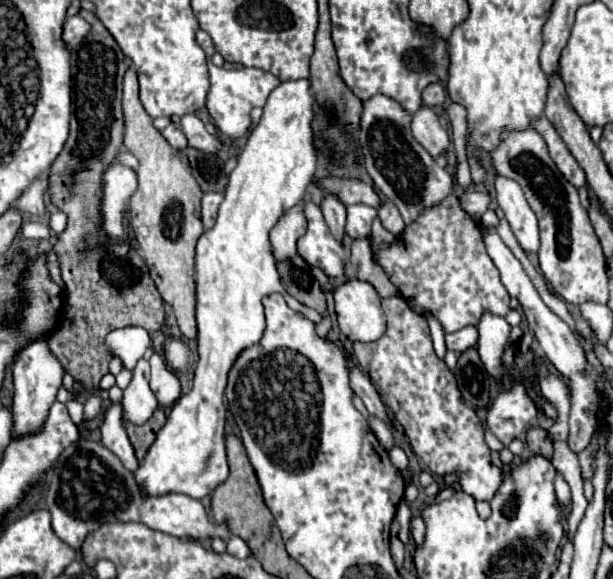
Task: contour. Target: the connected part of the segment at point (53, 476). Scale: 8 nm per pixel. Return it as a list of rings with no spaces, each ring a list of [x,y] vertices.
[[[81,437],[61,453],[55,469],[51,469],[47,477],[45,499],[53,517],[51,527],[55,535],[77,551],[81,549],[85,537],[99,529],[103,523],[139,521],[149,529],[173,537],[229,537],[225,525],[209,521],[201,501],[181,493],[165,493],[159,497],[145,495],[141,485],[135,481],[135,475],[121,465],[119,457],[113,455],[113,451],[109,451],[101,441],[91,437]]]

